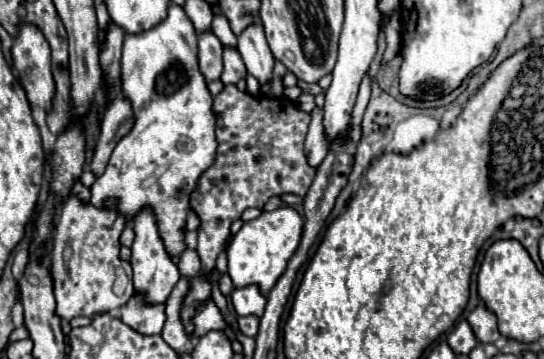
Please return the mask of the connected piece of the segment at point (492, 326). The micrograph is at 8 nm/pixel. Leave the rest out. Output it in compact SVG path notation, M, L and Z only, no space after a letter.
M479 305L475 311L469 313L467 323L471 325L479 343L495 343L501 337L495 315L491 311L487 311L483 305Z

